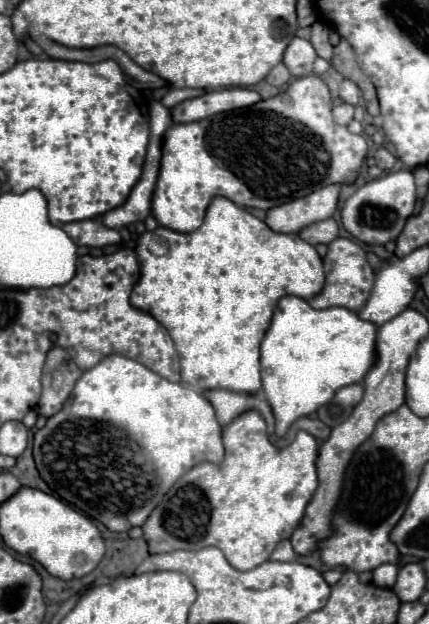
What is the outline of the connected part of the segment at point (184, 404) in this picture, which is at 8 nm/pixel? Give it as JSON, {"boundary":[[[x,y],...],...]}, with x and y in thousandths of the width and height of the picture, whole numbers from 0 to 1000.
{"boundary":[[[256,569],[242,572],[224,588],[205,591],[191,598],[191,604],[177,611],[172,627],[163,633],[163,639],[149,646],[149,652],[112,668],[107,681],[98,688],[84,691],[79,697],[79,739],[84,739],[84,752],[93,758],[93,764],[112,774],[112,780],[154,806],[163,806],[168,813],[177,813],[182,819],[200,822],[205,829],[242,838],[256,851],[298,851],[303,845],[331,841],[340,835],[340,829],[350,825],[350,819],[373,806],[373,800],[392,790],[392,784],[434,758],[443,755],[452,745],[462,742],[513,742],[522,736],[522,716],[517,716],[517,684],[508,681],[503,668],[499,668],[499,655],[490,649],[490,643],[480,643],[480,636],[471,630],[462,630],[457,623],[438,620],[438,617],[420,617],[420,614],[396,614],[382,604],[364,601],[359,595],[340,591],[336,585],[326,585],[312,575],[284,572],[284,569]]]}

